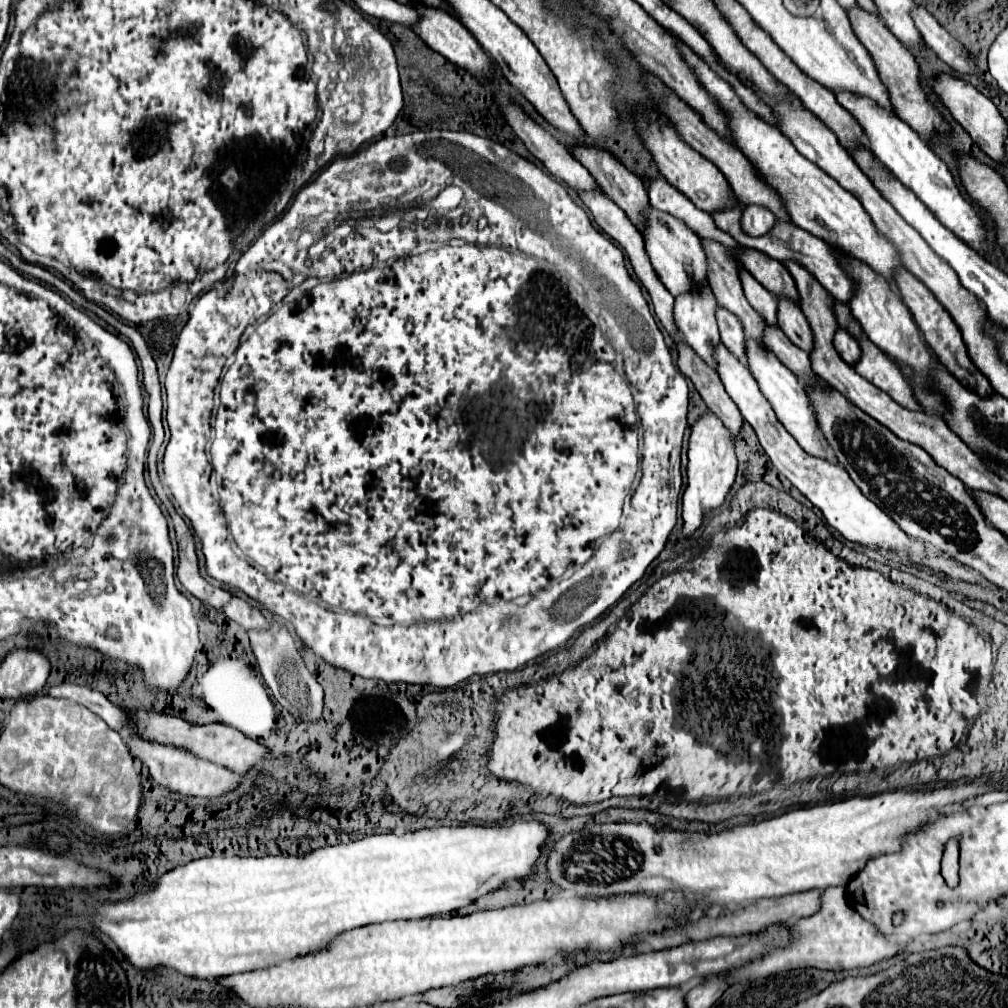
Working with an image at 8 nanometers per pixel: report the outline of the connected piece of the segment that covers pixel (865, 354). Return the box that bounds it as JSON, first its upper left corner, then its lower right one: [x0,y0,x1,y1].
[853,334,921,410]

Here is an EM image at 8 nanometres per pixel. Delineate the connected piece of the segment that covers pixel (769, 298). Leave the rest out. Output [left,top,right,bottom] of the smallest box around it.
[741,274,779,326]

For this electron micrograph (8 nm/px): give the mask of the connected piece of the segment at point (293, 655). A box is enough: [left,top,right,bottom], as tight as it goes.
[249,624,323,722]

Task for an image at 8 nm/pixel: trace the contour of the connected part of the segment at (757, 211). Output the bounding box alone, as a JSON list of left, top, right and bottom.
[741,206,775,236]

